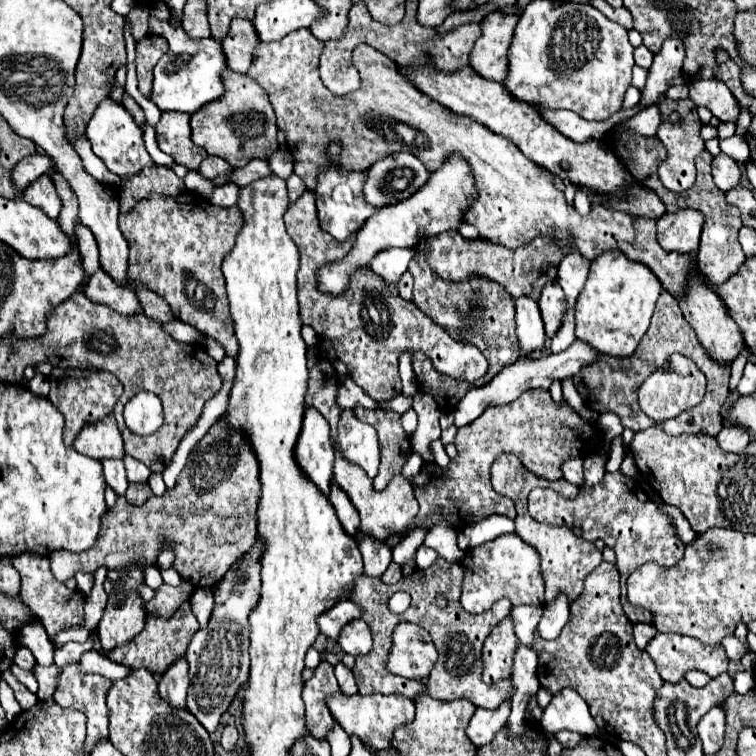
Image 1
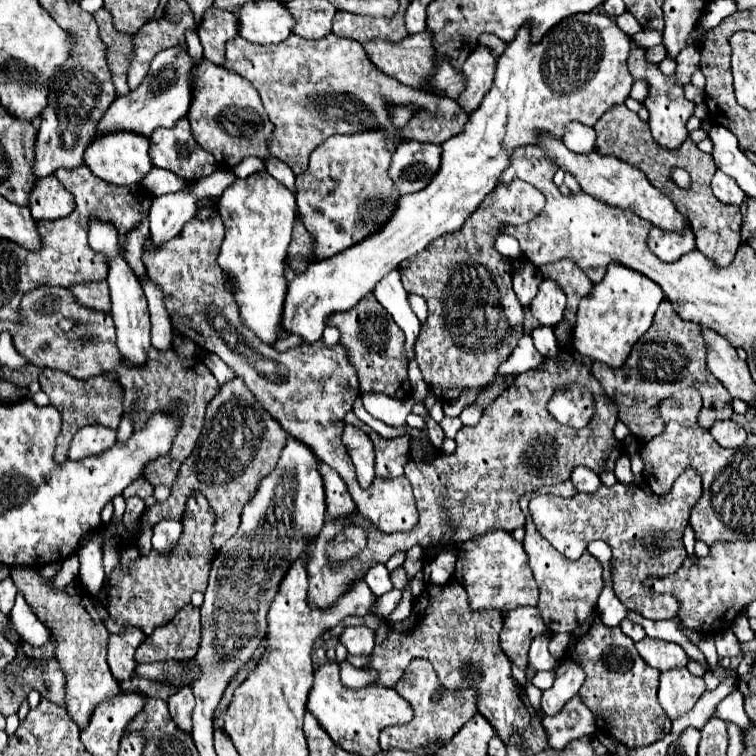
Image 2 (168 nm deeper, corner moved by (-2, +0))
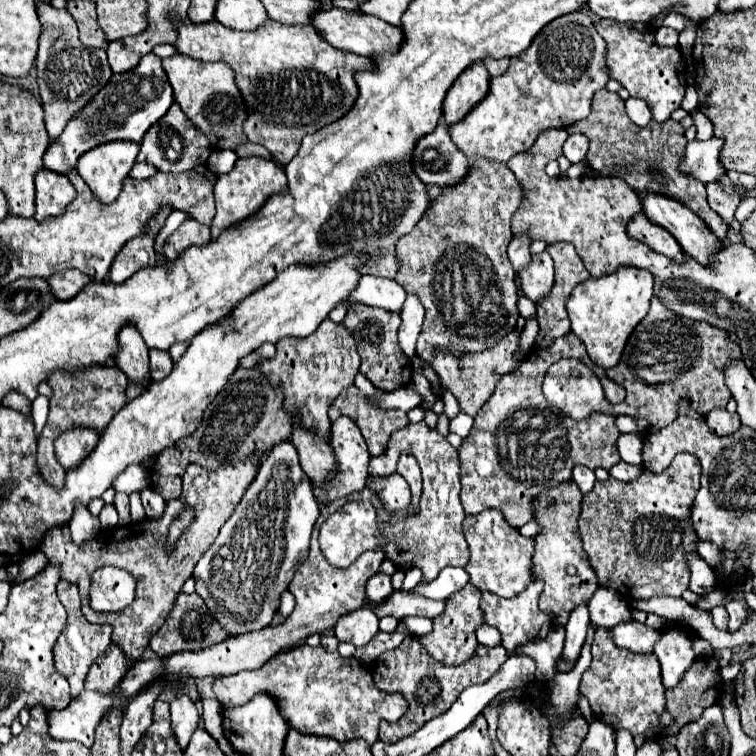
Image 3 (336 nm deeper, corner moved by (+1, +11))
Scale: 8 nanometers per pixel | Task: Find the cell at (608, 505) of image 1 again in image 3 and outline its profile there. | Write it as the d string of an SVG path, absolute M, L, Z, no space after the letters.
M677 454L673 462L661 474L643 470L643 474L631 482L619 482L609 478L595 482L589 496L583 496L579 532L591 568L595 570L599 584L617 590L625 600L641 600L653 596L681 596L689 584L687 554L697 552L699 536L691 524L691 506L699 490L701 466L693 454Z

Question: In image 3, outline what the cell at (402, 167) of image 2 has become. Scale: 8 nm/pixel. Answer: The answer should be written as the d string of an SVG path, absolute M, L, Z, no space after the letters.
M439 122L425 140L417 142L417 150L413 152L413 170L427 186L457 184L465 176L467 158L453 144L443 122Z

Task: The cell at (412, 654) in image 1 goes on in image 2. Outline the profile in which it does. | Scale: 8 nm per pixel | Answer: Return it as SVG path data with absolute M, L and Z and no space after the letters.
M414 659L400 683L394 687L406 701L410 701L410 705L414 707L414 719L408 725L394 725L394 727L386 727L380 733L380 747L384 751L388 749L402 749L402 751L418 751L424 747L434 747L434 751L438 747L444 747L458 731L460 727L464 727L464 723L468 719L474 717L476 713L476 699L474 699L474 691L448 691L444 687L440 687L440 681L436 677L436 671L432 669L432 663L428 659Z

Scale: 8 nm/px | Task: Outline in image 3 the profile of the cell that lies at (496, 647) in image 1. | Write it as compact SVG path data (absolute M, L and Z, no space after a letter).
M533 578L531 584L521 594L517 594L517 596L513 596L509 600L505 600L505 598L501 598L497 594L491 594L491 592L483 592L483 598L481 598L483 620L485 620L485 624L489 624L489 626L499 630L501 644L505 646L505 650L509 654L513 654L517 646L521 646L521 644L525 644L529 640L539 640L543 636L547 636L547 632L551 628L551 620L549 620L549 616L545 612L541 612L537 608L541 590L543 590L543 582Z

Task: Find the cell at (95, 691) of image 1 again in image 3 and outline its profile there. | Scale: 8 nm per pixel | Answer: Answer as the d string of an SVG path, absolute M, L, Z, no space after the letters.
M59 580L57 584L57 596L61 600L61 604L65 606L67 610L67 624L63 628L63 632L59 634L55 646L53 646L53 660L55 660L55 668L57 672L61 672L69 684L71 684L71 692L73 692L73 698L83 690L83 682L85 682L85 676L93 664L93 660L97 656L101 656L105 652L105 648L111 644L111 632L113 628L109 624L89 624L83 614L81 614L81 600L79 600L79 592L77 592L77 586L71 584L71 582L65 582L65 580Z

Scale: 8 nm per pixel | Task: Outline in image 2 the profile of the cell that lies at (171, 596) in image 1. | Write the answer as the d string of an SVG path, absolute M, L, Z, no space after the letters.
M194 493L186 503L184 513L184 531L180 537L180 543L172 549L170 557L160 555L152 549L148 557L140 557L128 573L120 571L120 565L106 575L102 591L94 597L96 609L100 615L104 615L104 625L110 633L120 633L128 625L136 625L146 635L150 635L156 627L168 623L174 619L174 615L190 603L192 593L206 591L208 575L210 575L210 563L216 553L212 547L212 523L214 523L214 511L208 505L208 501Z

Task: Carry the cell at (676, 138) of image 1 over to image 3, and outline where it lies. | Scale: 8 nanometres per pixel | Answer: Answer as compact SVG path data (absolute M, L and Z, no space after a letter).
M591 18L595 30L607 44L607 70L613 80L627 88L629 96L643 98L651 108L655 122L669 120L671 112L679 108L685 96L685 64L679 48L661 48L655 42L655 28L651 24L617 24L613 20Z

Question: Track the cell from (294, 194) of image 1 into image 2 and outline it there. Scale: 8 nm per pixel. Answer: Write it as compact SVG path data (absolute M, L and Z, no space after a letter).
M270 157L270 159L266 159L266 171L274 179L278 179L282 185L286 185L290 191L296 193L296 175L290 171L290 167L286 163L282 163L276 157Z

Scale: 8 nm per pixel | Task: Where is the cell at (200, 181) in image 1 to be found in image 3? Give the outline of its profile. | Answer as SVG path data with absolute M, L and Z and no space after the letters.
M135 164L135 168L129 172L131 178L135 180L145 180L145 178L151 178L157 170L153 166L147 166L147 164Z

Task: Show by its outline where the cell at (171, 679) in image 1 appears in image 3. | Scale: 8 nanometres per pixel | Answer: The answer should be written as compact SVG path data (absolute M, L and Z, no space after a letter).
M185 694L177 696L169 706L171 706L171 728L177 736L177 744L181 748L185 748L199 722L197 708Z

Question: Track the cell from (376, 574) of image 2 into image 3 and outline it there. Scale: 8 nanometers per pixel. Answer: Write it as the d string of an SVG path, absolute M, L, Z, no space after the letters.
M379 572L369 580L369 584L367 584L367 600L373 602L375 606L385 602L391 594L393 594L393 586L391 586L391 578L389 576Z

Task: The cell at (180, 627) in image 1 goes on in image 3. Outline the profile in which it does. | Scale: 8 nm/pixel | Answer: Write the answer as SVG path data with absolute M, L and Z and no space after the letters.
M179 594L177 600L175 600L175 606L173 610L169 612L165 624L159 628L159 632L151 638L149 642L149 648L165 658L165 656L171 656L171 654L177 654L177 652L197 652L197 650L203 650L203 648L209 648L213 644L219 644L223 640L227 640L231 634L225 632L221 628L221 624L213 618L213 614L207 610L203 598L199 594Z

